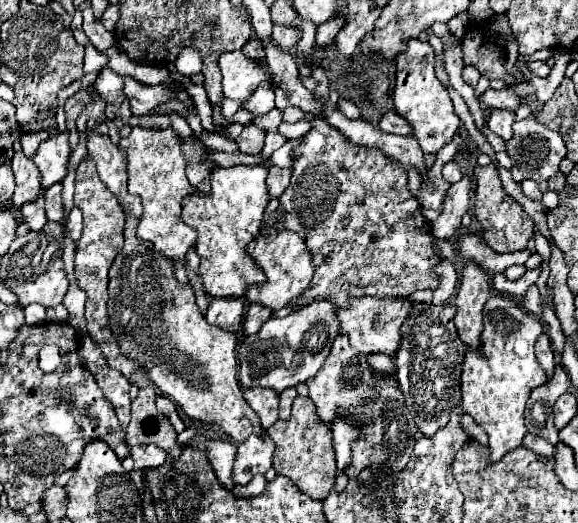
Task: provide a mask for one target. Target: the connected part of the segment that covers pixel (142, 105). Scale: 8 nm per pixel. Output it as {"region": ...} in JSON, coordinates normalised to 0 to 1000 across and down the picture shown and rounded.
{"region":[[[216,149],[216,184],[223,187],[227,199],[227,214],[230,222],[251,222],[261,218],[275,199],[296,191],[296,187],[310,187],[317,199],[324,199],[330,210],[330,195],[320,184],[324,176],[296,176],[289,164],[247,164],[240,157],[234,157],[230,149]]]}

